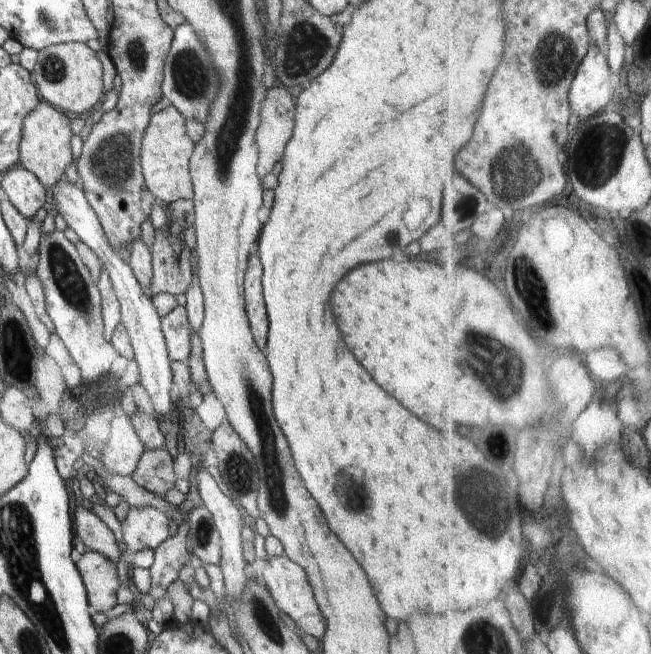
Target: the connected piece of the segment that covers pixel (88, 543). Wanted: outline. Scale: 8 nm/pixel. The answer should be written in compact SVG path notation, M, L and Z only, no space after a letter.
M78 506L74 512L74 528L88 551L106 556L114 566L120 560L120 548L110 528L88 509Z

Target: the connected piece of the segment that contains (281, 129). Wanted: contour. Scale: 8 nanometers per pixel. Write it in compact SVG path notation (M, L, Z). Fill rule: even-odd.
M277 84L268 89L266 100L262 102L262 108L260 108L260 126L256 130L256 148L258 148L256 170L261 183L274 170L276 161L281 160L282 156L284 156L286 142L290 140L290 136L294 132L294 116L296 116L296 106L294 106L294 98L292 98L294 92L298 92L298 90Z

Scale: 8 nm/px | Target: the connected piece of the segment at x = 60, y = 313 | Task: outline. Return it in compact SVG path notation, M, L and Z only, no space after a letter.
M55 229L51 234L46 234L46 236L39 241L39 250L37 253L38 266L36 274L38 274L38 280L40 280L42 288L44 288L46 312L54 323L55 333L58 335L58 338L62 340L64 346L68 348L72 360L78 364L82 384L98 384L103 377L111 375L111 366L120 354L104 336L102 298L96 286L96 282L92 280L88 268L84 266L84 262L82 262L80 256L78 256L76 245L66 238L64 231Z

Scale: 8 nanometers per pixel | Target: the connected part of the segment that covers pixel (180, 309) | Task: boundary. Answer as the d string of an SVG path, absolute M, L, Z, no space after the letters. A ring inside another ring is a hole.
M177 305L171 312L161 317L168 356L172 361L187 363L191 354L191 328L186 307Z

